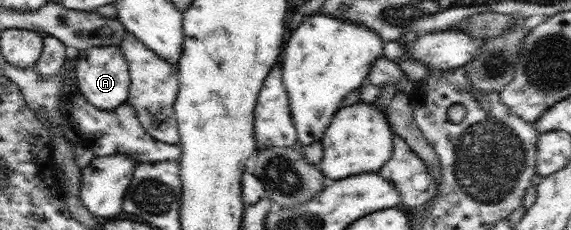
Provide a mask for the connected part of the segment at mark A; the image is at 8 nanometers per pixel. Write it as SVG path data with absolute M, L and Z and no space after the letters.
M119 45L79 50L76 84L79 93L92 105L103 111L115 111L116 107L127 102L130 83L128 62Z

